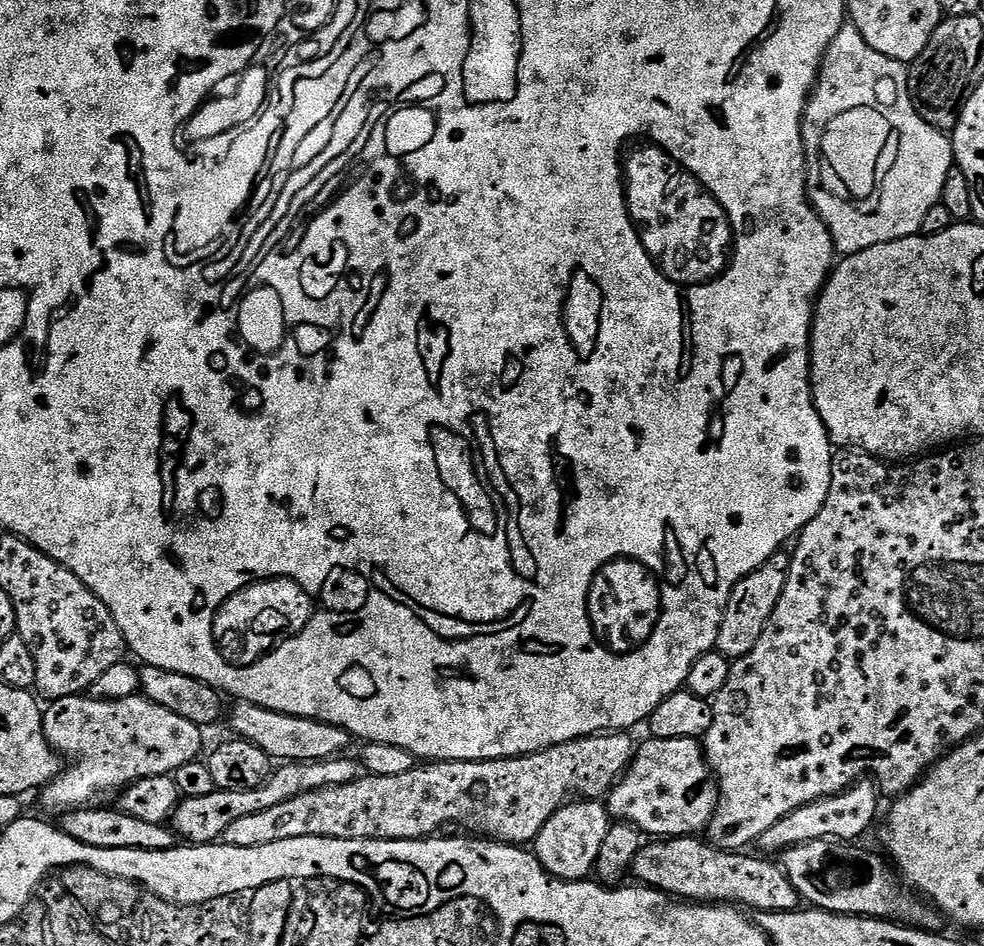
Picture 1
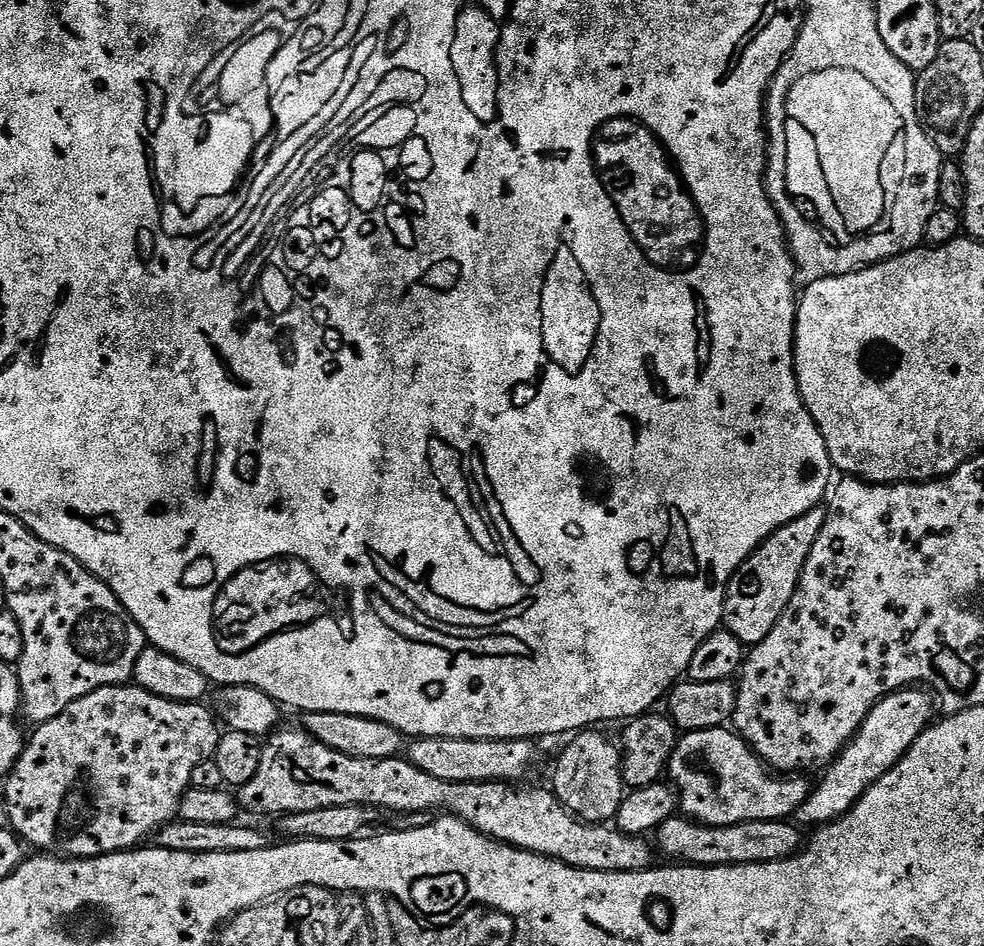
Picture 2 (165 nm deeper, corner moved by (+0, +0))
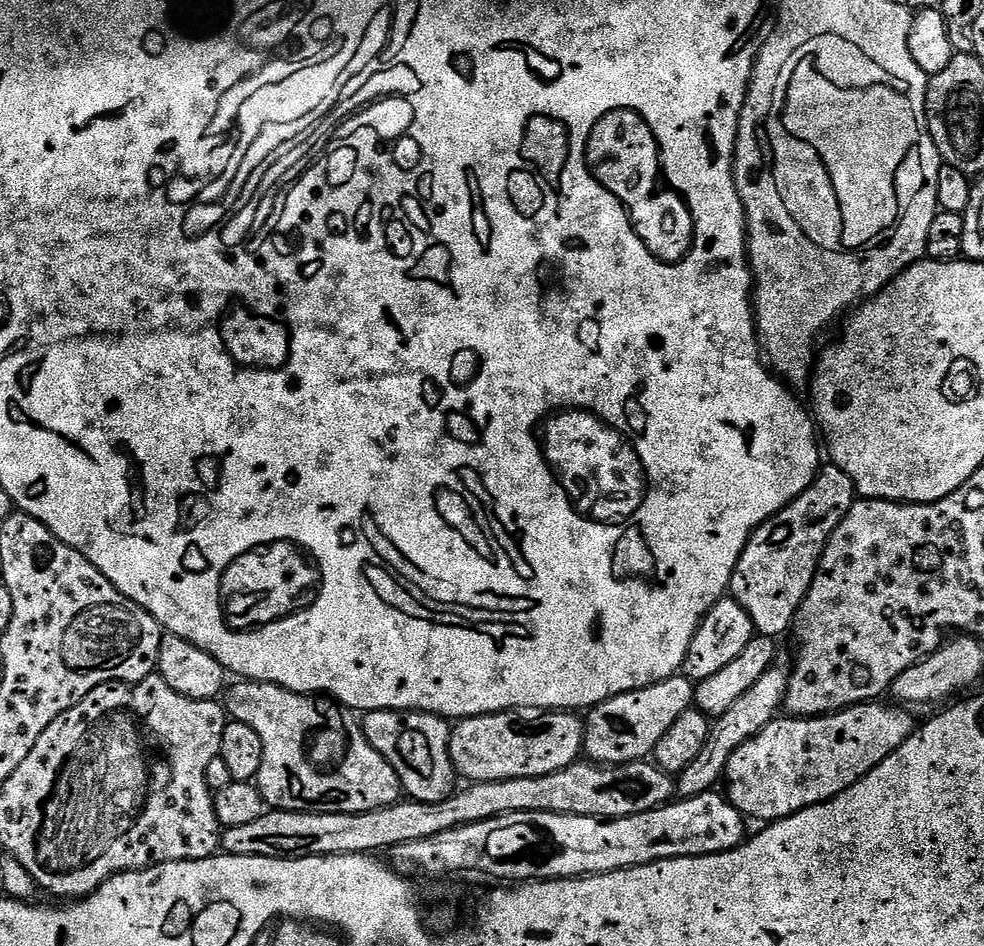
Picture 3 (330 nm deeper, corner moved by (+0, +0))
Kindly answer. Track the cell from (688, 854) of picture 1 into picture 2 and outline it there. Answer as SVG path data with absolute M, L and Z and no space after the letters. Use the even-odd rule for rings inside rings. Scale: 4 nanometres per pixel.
M298 730L298 732L280 732L277 731L275 734L269 735L267 737L266 743L262 747L262 762L258 762L258 774L254 774L254 778L250 778L250 782L246 782L240 789L238 789L238 804L241 809L244 808L248 812L253 812L256 816L272 816L271 818L279 818L284 815L285 812L305 812L306 810L322 810L323 808L337 808L338 806L350 806L351 804L364 804L368 808L373 810L379 810L379 808L389 808L392 812L432 812L435 813L437 810L443 810L445 813L448 813L455 817L455 819L460 820L469 828L473 828L475 832L480 832L483 836L489 836L492 840L498 840L501 844L509 844L512 848L520 848L523 852L536 852L539 856L548 856L551 860L561 860L564 864L569 864L571 868L581 868L582 870L590 870L591 872L642 872L646 868L653 867L654 860L652 860L652 852L654 856L654 848L647 839L641 838L639 836L628 836L625 832L617 830L615 827L609 826L607 823L603 824L588 824L586 821L581 820L579 816L572 815L568 811L566 806L562 806L562 802L556 797L556 793L552 791L551 787L544 786L544 788L520 788L524 786L517 786L512 782L493 782L487 780L486 782L442 782L442 778L430 778L430 774L426 774L422 770L418 770L418 766L414 766L410 763L407 758L393 758L393 759L384 759L384 760L363 760L362 758L348 757L344 753L339 753L338 750L331 749L330 746L323 745L322 742L315 739L308 731Z

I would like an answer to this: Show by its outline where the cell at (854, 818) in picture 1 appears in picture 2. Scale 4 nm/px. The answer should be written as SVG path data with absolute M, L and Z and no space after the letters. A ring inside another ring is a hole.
M909 686L883 696L870 710L838 759L827 765L820 785L809 791L798 813L799 823L819 826L846 816L860 801L862 794L878 783L908 753L910 746L914 746L916 739L933 723L937 715L935 712L938 712L938 704L933 693L920 686Z

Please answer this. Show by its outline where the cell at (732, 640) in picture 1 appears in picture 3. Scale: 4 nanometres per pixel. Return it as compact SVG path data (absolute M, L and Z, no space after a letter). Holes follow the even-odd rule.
M824 466L817 472L816 481L803 494L794 498L794 502L787 504L777 516L770 517L765 524L752 531L752 537L748 539L748 544L742 550L739 562L736 563L730 596L750 614L753 629L759 635L780 638L787 628L789 631L793 627L800 605L804 603L812 580L816 577L820 556L824 553L824 548L834 530L840 525L842 518L846 518L846 514L857 499L858 493L851 478L838 467Z

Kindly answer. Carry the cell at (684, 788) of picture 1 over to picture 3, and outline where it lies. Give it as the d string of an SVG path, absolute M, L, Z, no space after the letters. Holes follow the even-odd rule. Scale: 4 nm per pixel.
M869 702L855 704L842 712L830 712L826 716L801 718L791 714L771 720L754 738L747 740L730 758L724 771L724 780L728 784L726 798L749 821L785 820L815 804L826 802L854 786L870 770L874 770L898 746L902 746L918 730L918 723L907 707L899 703Z

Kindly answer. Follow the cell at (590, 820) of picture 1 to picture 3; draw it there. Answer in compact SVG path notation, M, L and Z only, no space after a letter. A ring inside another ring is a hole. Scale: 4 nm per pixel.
M677 674L666 678L660 684L646 686L642 690L630 690L602 702L587 713L584 726L583 755L593 764L629 764L635 760L648 760L662 742L662 734L682 718L682 714L694 704L694 684L687 676Z

